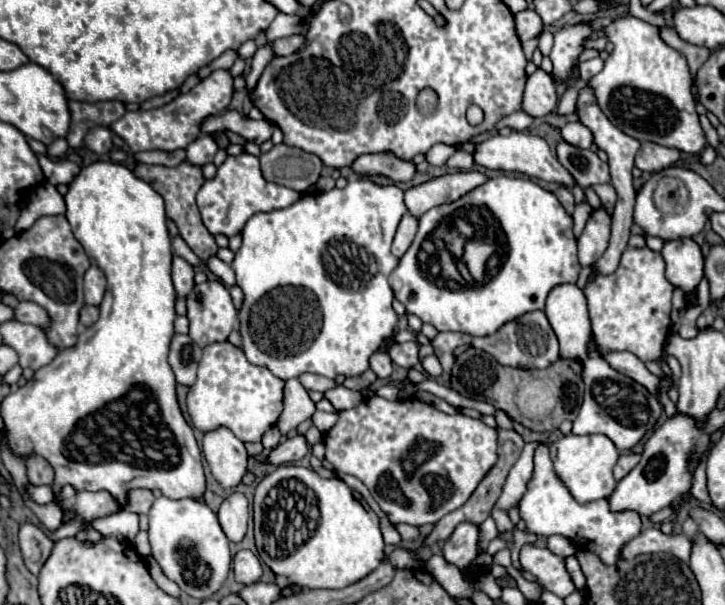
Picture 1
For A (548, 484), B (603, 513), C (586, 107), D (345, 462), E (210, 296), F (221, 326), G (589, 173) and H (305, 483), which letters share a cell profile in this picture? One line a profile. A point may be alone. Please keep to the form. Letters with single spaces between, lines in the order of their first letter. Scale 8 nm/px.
A B
C
D
E F
G
H

